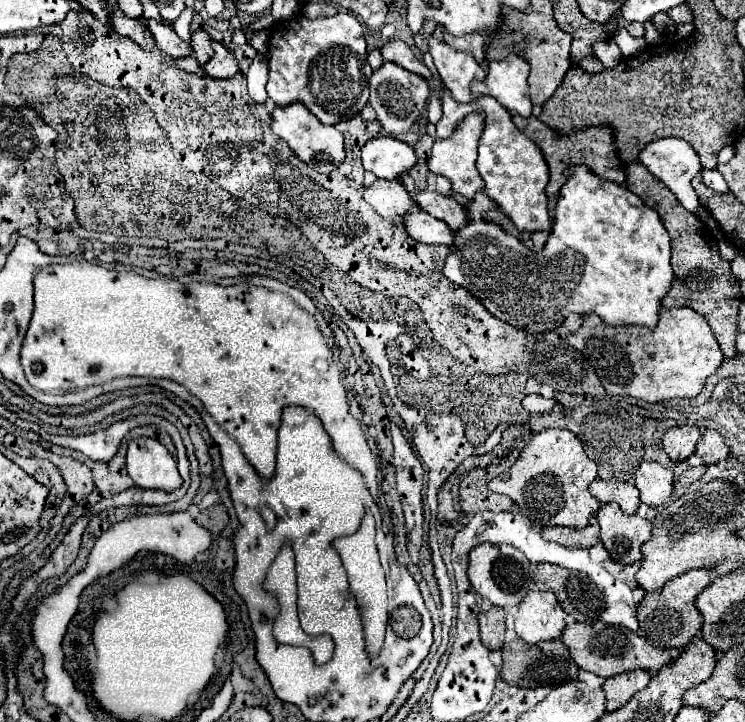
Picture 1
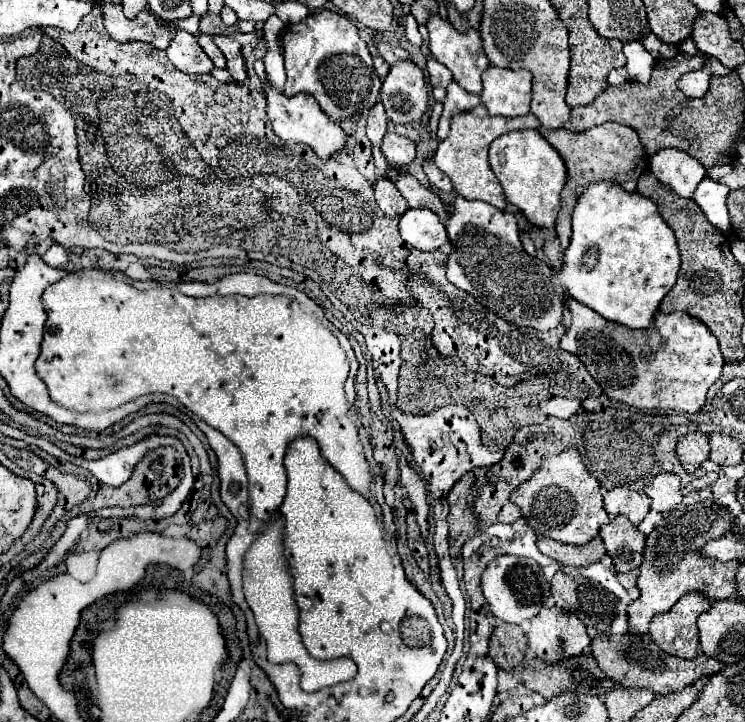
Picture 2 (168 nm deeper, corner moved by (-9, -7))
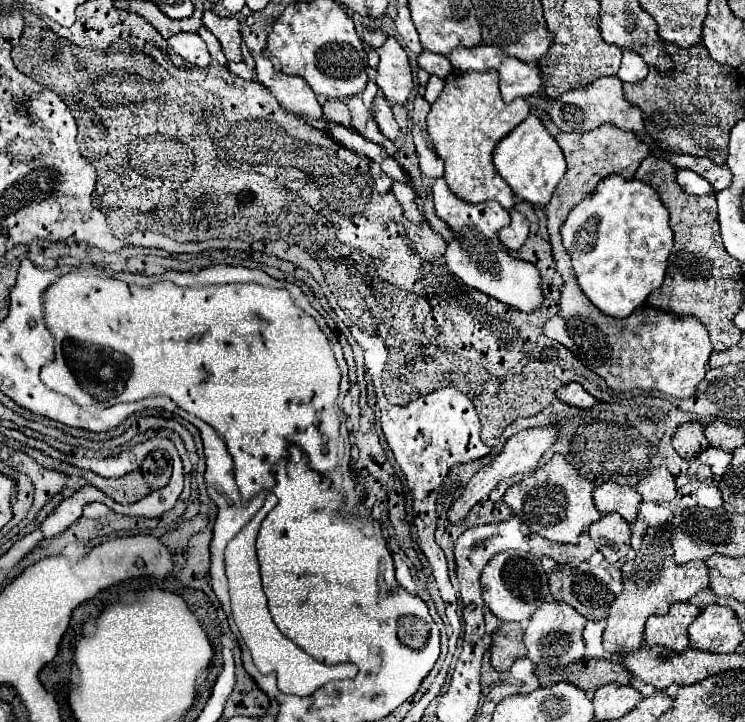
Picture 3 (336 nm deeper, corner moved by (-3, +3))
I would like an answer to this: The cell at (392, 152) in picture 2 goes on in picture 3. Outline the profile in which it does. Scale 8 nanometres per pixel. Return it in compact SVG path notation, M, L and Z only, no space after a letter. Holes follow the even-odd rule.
M376 97L374 103L372 103L372 111L374 111L374 119L376 119L380 131L382 131L390 141L396 141L396 139L400 137L400 127L398 127L398 123L394 121L390 103L388 103L384 97Z

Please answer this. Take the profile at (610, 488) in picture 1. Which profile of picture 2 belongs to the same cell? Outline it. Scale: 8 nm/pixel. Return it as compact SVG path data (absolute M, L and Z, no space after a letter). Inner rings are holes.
M614 487L614 489L602 489L602 497L604 497L604 509L610 517L628 515L632 525L640 525L650 511L650 499L646 497L644 491Z

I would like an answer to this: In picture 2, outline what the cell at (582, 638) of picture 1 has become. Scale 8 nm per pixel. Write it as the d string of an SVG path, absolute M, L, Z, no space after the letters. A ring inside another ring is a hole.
M596 635L590 643L592 655L598 661L598 667L618 685L622 687L646 687L654 693L672 693L682 691L686 685L698 681L702 675L718 673L724 665L712 657L696 655L694 659L680 659L674 655L666 655L660 647L656 647L644 635Z

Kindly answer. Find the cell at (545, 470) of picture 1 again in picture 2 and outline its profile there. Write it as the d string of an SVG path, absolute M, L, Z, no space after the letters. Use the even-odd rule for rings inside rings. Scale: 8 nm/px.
M568 447L558 455L542 459L538 471L512 491L510 501L522 509L522 517L536 531L568 545L584 545L594 539L602 525L610 523L610 515L602 507L602 485L586 471L584 459L576 447Z

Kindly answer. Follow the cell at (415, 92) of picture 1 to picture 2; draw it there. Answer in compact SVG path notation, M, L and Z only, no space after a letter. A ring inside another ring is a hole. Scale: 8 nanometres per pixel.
M400 61L390 67L382 89L382 105L392 123L420 121L428 109L428 89L424 73L410 61Z

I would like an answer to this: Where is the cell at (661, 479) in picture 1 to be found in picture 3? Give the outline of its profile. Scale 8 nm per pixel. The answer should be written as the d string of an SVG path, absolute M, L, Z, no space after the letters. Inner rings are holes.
M664 465L656 467L646 477L640 479L636 491L642 495L642 501L658 501L658 503L672 501L676 497L674 475Z

